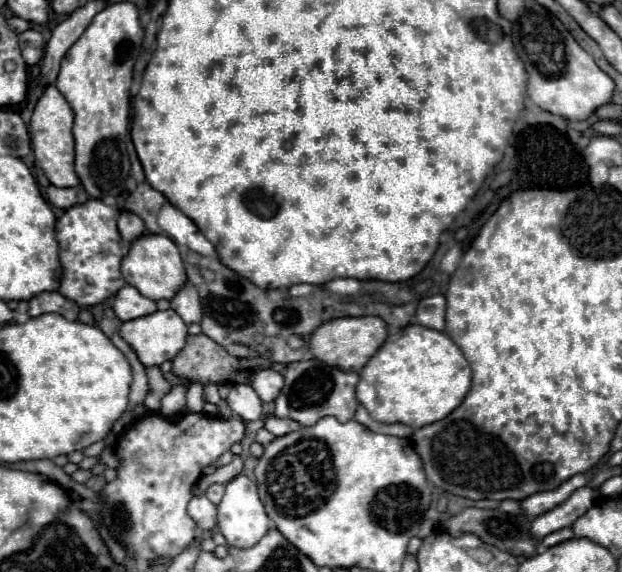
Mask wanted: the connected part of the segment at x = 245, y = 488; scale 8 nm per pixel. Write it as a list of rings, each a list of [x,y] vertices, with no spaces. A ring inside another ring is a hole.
[[[237,476],[231,482],[227,482],[227,492],[221,500],[221,504],[217,506],[219,512],[219,532],[225,536],[229,546],[235,548],[251,548],[255,546],[269,530],[269,518],[265,514],[265,508],[259,500],[257,494],[257,486],[251,478],[247,476]]]

